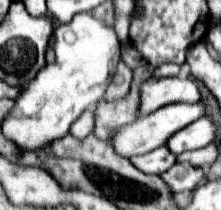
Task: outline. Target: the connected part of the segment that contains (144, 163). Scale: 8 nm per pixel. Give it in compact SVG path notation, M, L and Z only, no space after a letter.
M162 146L158 150L152 150L152 152L144 154L144 156L132 156L130 160L136 168L144 170L146 174L162 174L176 162L176 156L170 154L166 150L166 146Z

